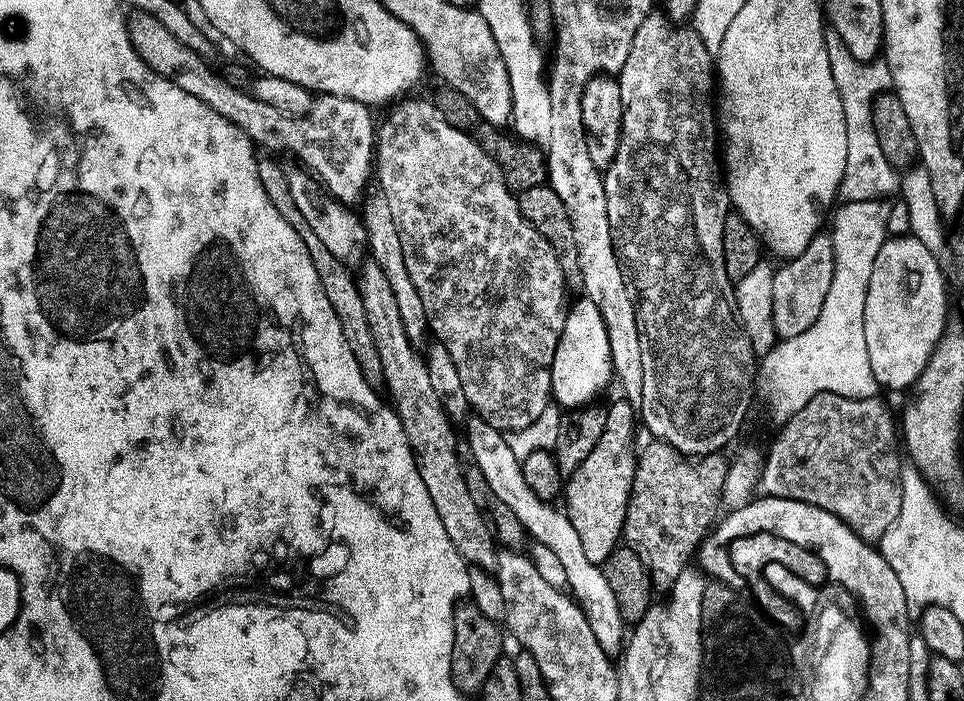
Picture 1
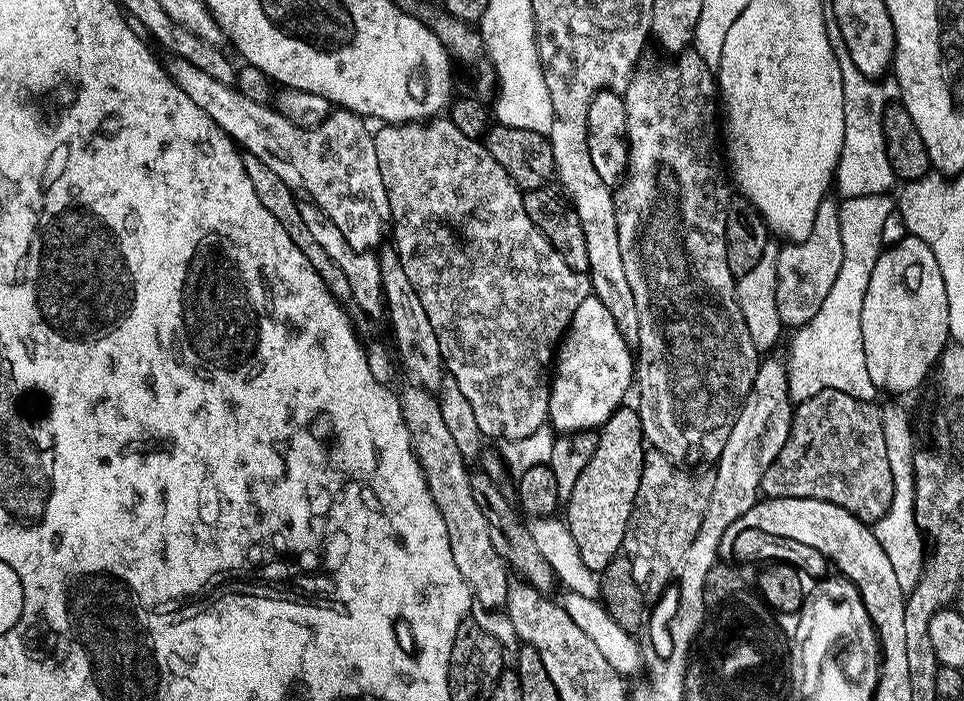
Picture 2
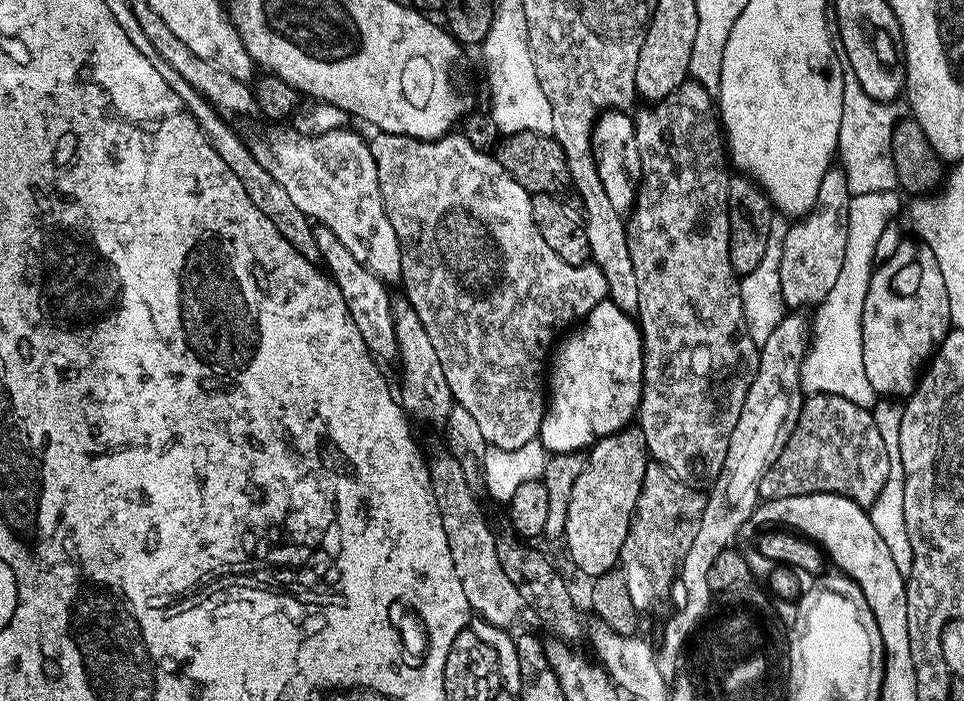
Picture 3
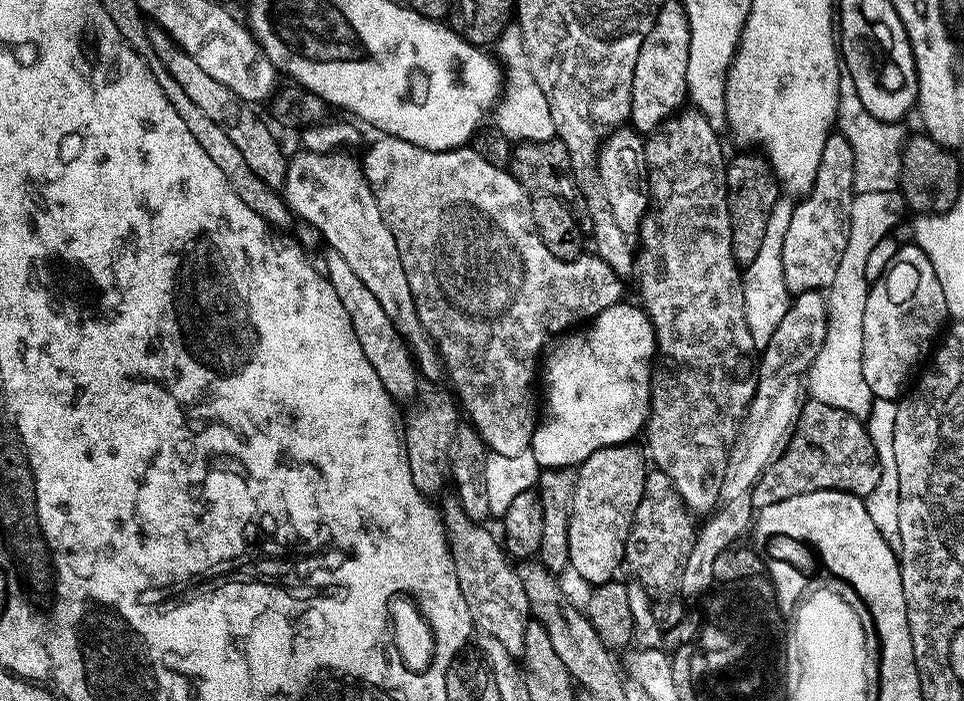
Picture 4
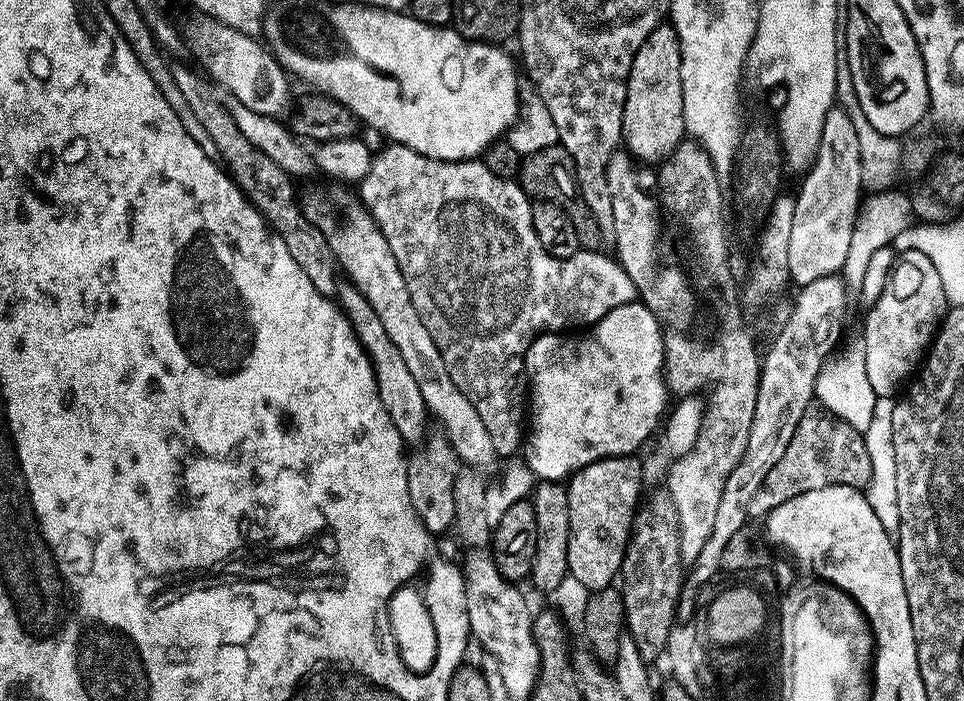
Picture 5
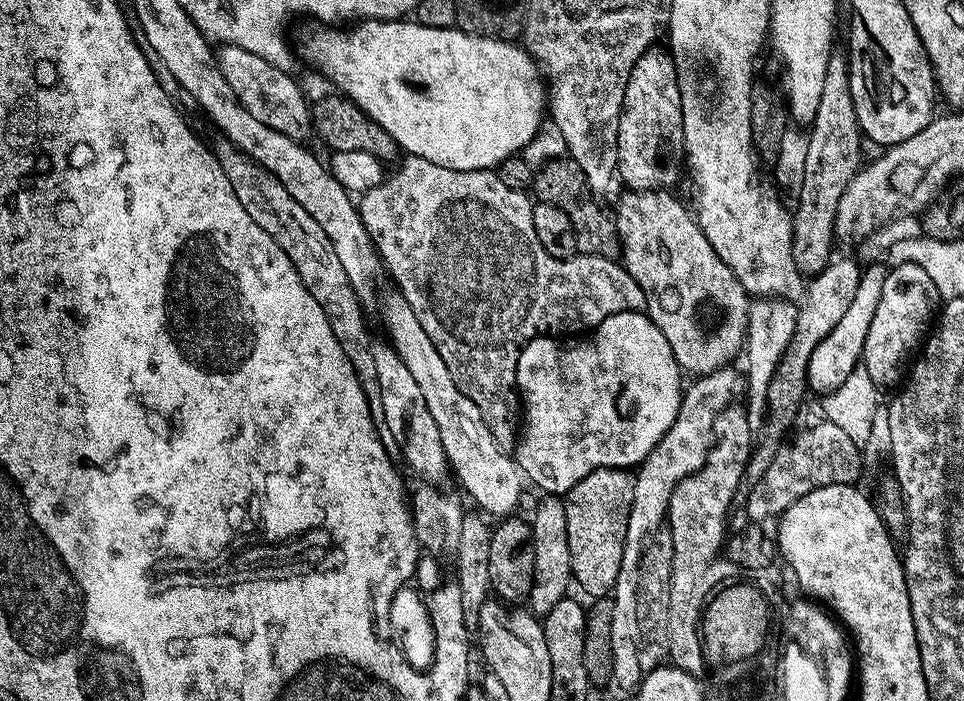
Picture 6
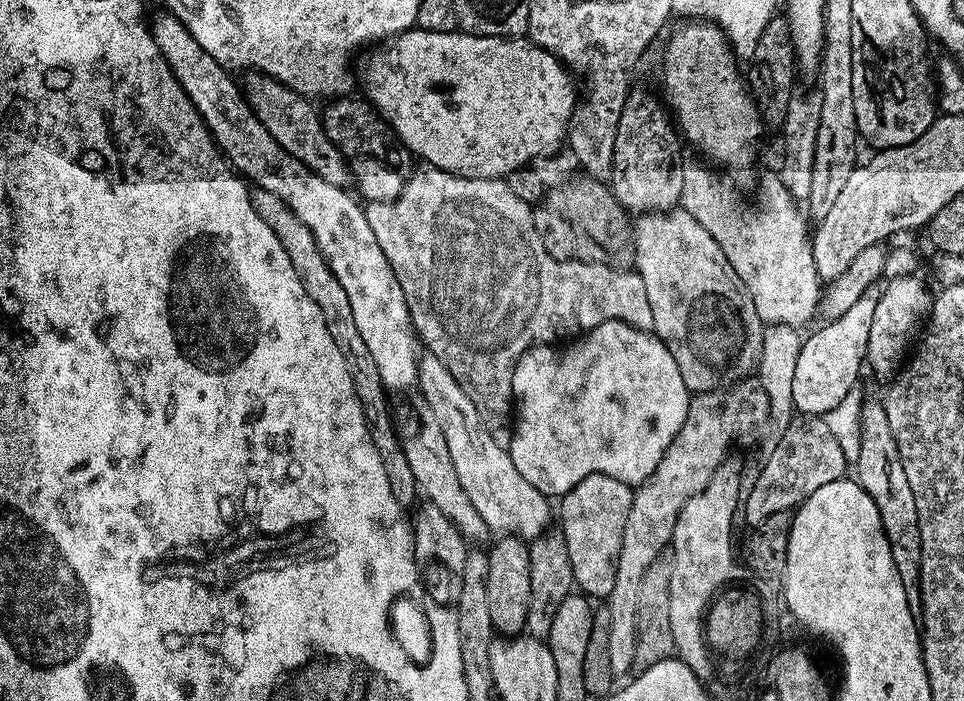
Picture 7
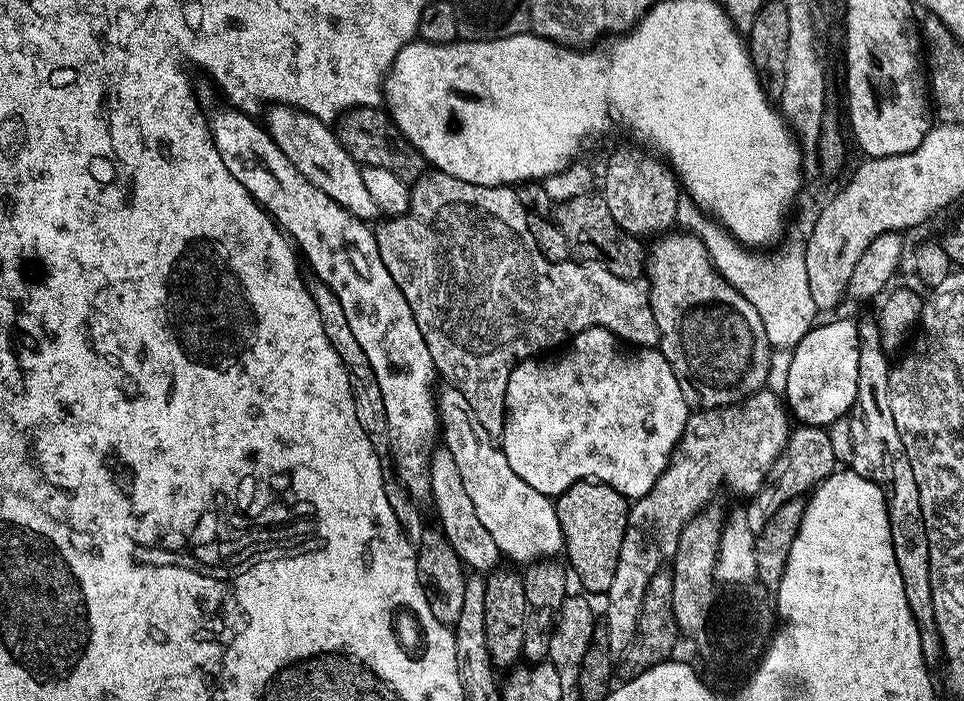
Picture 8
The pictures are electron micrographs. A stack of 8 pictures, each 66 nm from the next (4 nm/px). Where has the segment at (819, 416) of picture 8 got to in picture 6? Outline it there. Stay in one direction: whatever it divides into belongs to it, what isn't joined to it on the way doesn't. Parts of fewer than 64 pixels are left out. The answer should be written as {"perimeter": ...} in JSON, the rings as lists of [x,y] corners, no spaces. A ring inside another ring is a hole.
{"perimeter":[[[882,262],[869,263],[862,271],[854,299],[850,302],[849,309],[842,314],[842,319],[834,326],[834,330],[826,338],[820,340],[818,346],[810,356],[807,368],[807,387],[812,391],[827,394],[842,384],[849,374],[859,365],[863,357],[865,340],[870,332],[871,319],[878,308],[882,298],[882,289],[888,277],[889,267]]]}

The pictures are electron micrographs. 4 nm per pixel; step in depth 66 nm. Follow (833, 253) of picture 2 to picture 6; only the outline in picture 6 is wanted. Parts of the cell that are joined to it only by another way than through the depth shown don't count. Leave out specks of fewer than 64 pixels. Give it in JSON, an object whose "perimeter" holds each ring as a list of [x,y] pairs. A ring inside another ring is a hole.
{"perimeter":[[[832,51],[830,62],[826,62],[822,99],[818,102],[818,111],[810,124],[805,177],[802,190],[796,194],[798,206],[793,213],[793,260],[803,274],[820,272],[831,261],[838,204],[846,186],[862,166],[860,156],[864,138],[854,110],[854,98],[850,94],[848,57],[843,51]]]}

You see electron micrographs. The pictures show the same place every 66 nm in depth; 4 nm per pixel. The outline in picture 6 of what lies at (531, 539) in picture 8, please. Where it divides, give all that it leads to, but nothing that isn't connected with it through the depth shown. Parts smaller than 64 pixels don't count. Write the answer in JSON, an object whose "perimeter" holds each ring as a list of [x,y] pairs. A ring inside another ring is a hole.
{"perimeter":[[[399,290],[391,291],[385,294],[384,301],[383,296],[379,301],[380,316],[388,331],[387,339],[402,362],[406,362],[406,370],[410,370],[414,383],[426,397],[426,406],[438,426],[438,434],[442,434],[442,450],[446,450],[451,475],[460,479],[461,486],[472,495],[481,513],[489,512],[495,518],[513,515],[520,504],[520,491],[526,488],[515,459],[496,447],[478,406],[474,406],[474,402],[458,390],[454,378],[450,378],[450,370],[446,370],[442,354],[434,350],[434,342],[430,342],[426,330],[422,330],[422,322],[418,322],[414,310],[410,310],[410,302],[406,302]]]}

